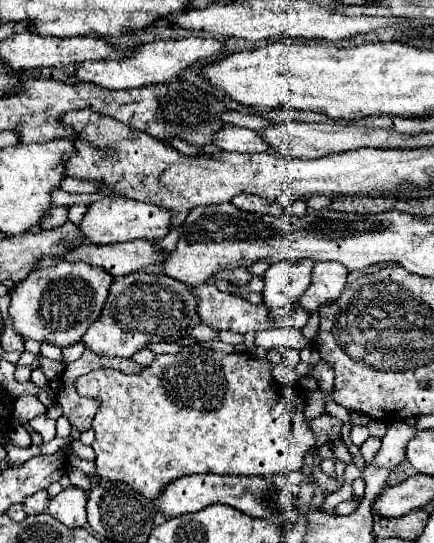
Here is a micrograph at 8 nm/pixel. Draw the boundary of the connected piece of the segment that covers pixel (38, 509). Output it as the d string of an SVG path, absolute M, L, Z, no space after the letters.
M39 490L37 494L33 494L33 496L29 496L29 498L25 498L25 502L23 502L23 510L27 512L27 514L41 514L41 512L47 512L47 506L49 506L49 494L47 494L47 490Z

